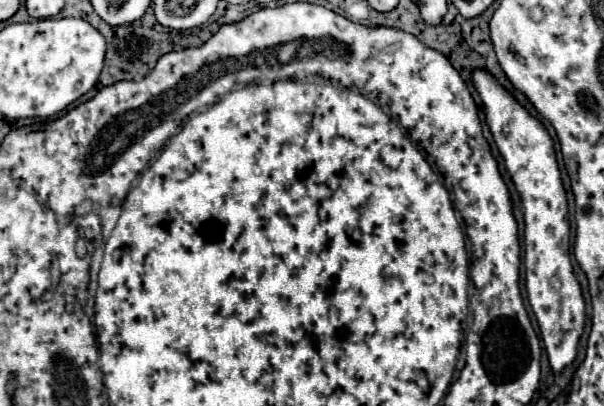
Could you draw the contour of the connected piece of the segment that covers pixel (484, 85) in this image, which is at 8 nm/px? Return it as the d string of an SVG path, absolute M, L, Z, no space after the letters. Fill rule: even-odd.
M473 72L473 86L479 92L487 116L487 124L505 160L505 166L521 194L525 214L525 274L527 294L537 318L541 338L555 374L573 364L579 338L585 328L585 298L579 280L573 274L569 258L569 216L567 196L555 158L553 140L547 128L533 118L489 72Z

